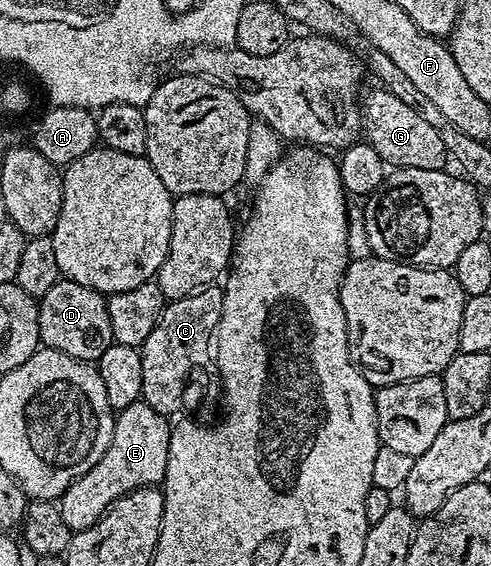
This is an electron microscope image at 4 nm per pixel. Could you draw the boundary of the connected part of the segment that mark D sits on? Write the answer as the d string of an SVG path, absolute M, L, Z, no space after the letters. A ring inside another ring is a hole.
M59 279L52 291L38 301L40 342L45 348L55 349L64 355L87 363L97 362L108 347L115 344L112 323L108 319L106 297L92 287L84 287L75 281Z

